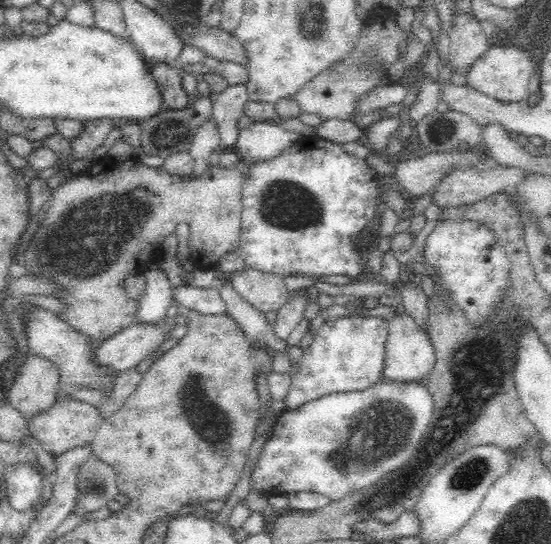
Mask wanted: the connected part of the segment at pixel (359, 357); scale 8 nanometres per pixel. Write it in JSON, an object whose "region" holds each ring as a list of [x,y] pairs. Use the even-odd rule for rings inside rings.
{"region":[[[350,315],[339,318],[324,317],[317,335],[309,344],[308,348],[298,362],[299,370],[292,379],[292,388],[284,399],[285,410],[296,409],[326,396],[337,392],[350,392],[364,390],[383,381],[384,372],[388,368],[387,342],[389,336],[389,324],[387,319],[378,316]]]}

